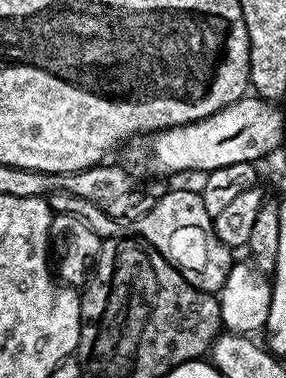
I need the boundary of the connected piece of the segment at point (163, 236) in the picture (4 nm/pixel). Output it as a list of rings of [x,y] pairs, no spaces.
[[[168,191],[144,215],[133,220],[133,234],[144,239],[171,264],[174,264],[190,285],[202,292],[219,294],[234,262],[231,248],[217,236],[214,217],[206,213],[202,197],[193,191]]]

